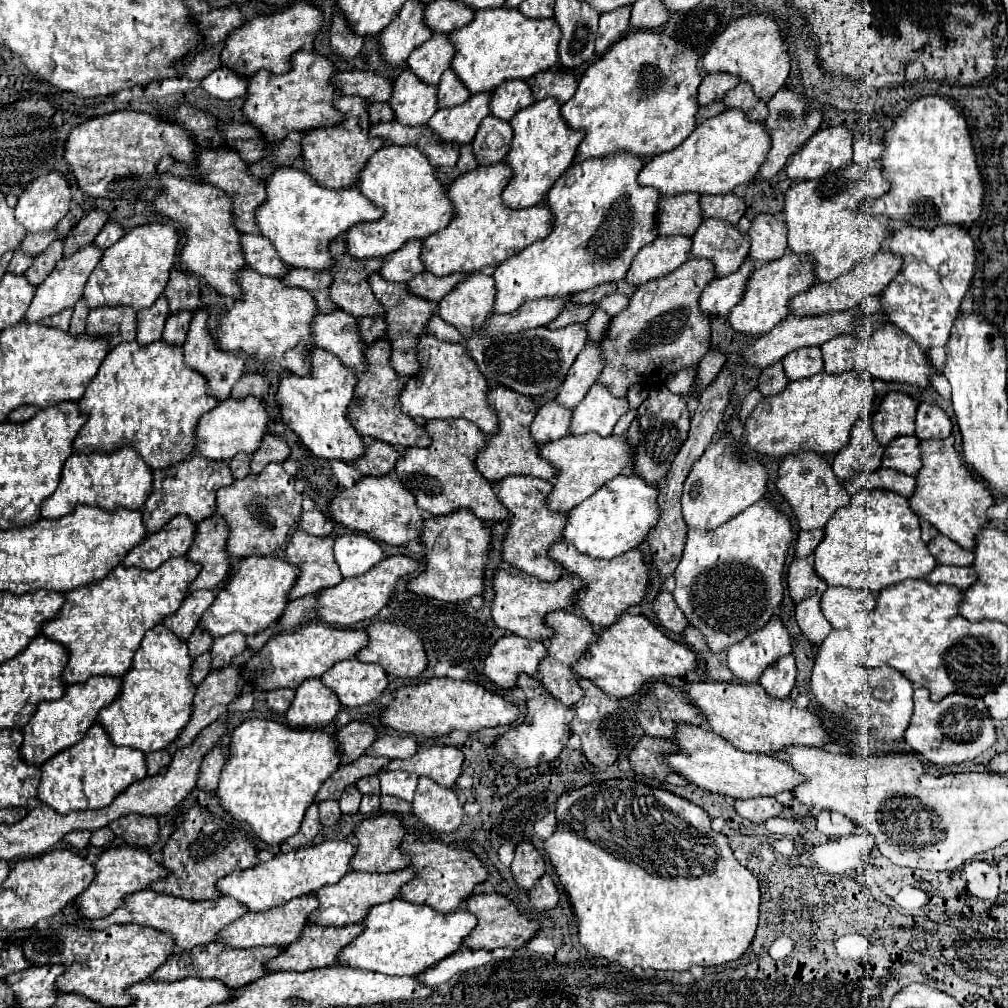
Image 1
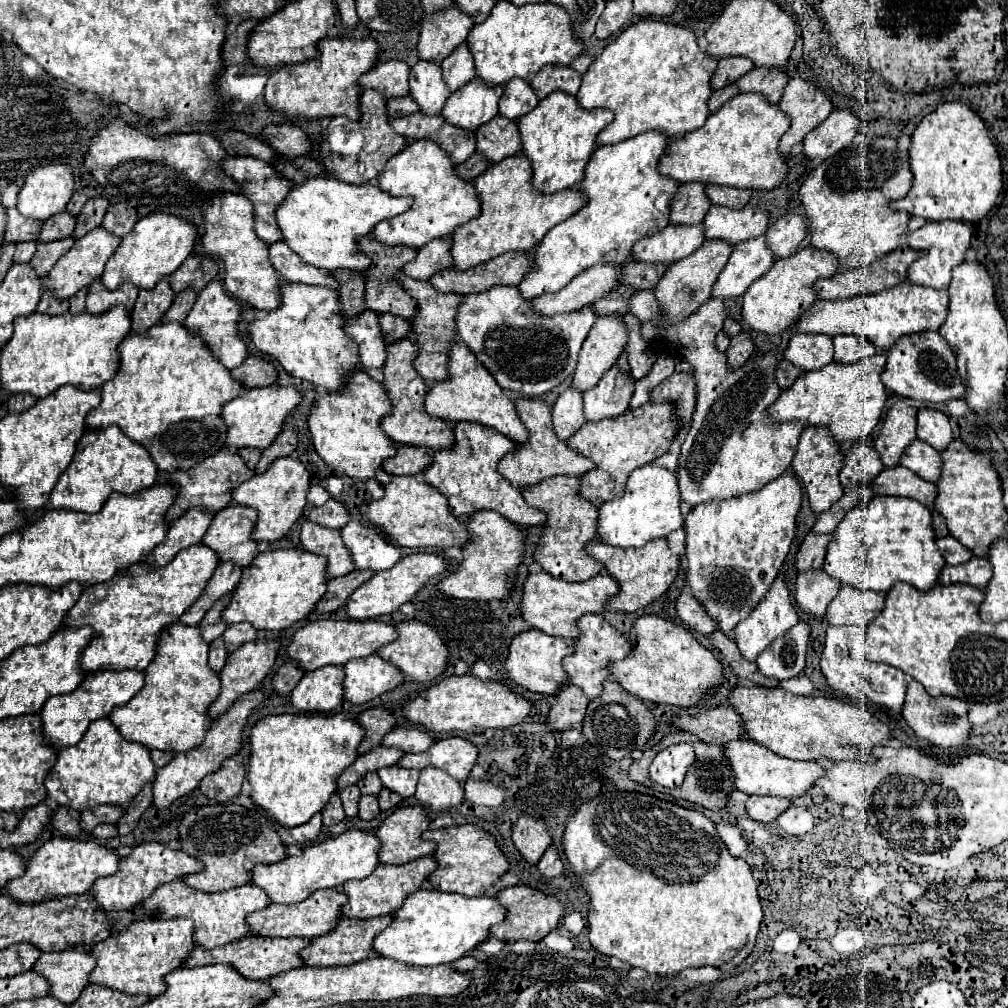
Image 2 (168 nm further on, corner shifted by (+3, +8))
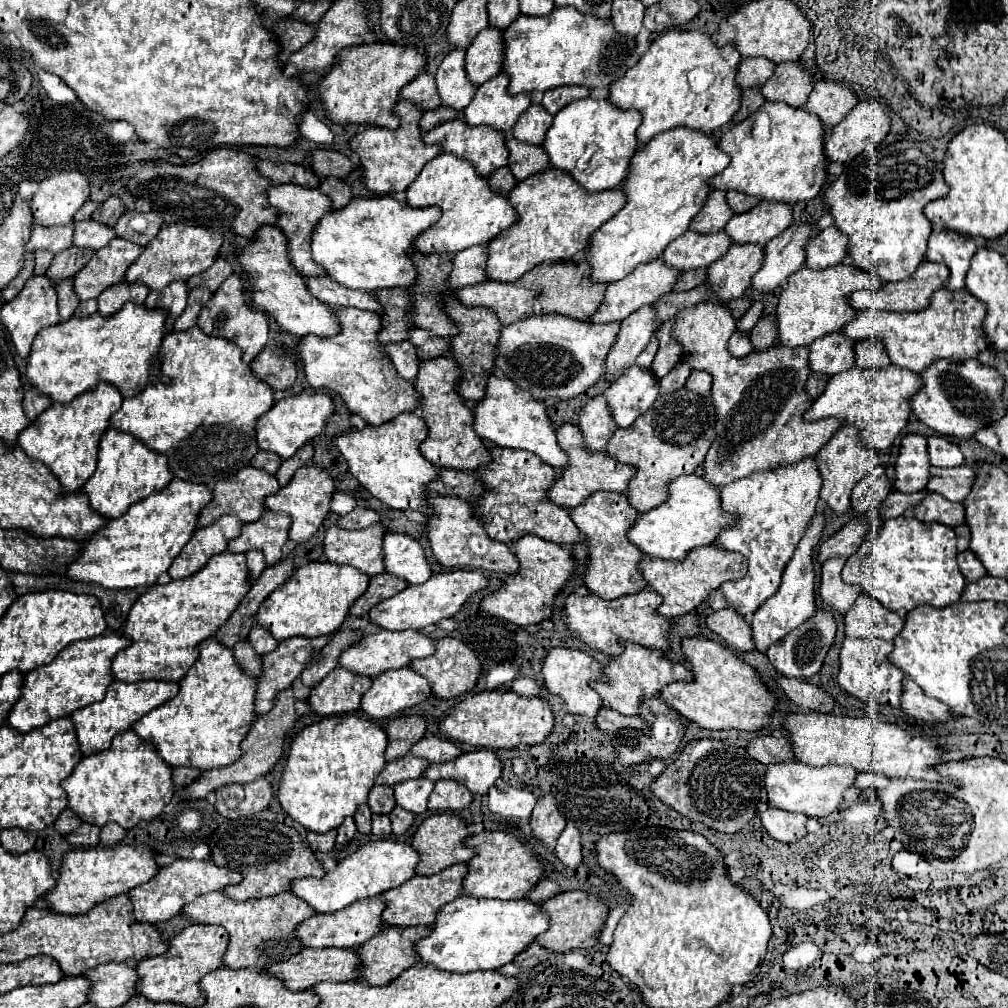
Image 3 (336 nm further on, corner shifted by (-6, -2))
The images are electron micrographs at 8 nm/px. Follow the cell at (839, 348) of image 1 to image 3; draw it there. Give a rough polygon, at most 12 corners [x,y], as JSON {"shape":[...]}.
{"shape":[[881,340],[855,344],[857,368],[885,368],[889,356]]}

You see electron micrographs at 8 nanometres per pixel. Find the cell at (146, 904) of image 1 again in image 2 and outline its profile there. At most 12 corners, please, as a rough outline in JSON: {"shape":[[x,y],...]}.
{"shape":[[182,880],[142,902],[152,918],[196,924],[196,944],[252,936],[246,918],[272,900],[256,884],[208,894]]}

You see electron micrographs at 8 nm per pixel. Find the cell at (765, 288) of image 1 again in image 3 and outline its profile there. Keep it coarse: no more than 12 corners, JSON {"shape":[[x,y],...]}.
{"shape":[[851,264],[801,266],[775,308],[779,344],[809,346],[883,282]]}

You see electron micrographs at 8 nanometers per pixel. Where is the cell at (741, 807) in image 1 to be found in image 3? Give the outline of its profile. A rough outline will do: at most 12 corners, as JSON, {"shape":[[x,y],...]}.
{"shape":[[767,808],[763,828],[779,842],[807,834],[807,818],[797,812]]}

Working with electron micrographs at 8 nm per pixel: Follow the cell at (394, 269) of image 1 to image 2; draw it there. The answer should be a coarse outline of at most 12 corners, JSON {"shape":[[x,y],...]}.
{"shape":[[452,236],[428,242],[402,272],[416,280],[452,268]]}

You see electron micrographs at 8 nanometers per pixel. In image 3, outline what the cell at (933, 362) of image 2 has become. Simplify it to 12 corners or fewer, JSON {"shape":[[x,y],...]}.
{"shape":[[977,358],[935,360],[911,396],[941,436],[1005,416],[1003,378]]}

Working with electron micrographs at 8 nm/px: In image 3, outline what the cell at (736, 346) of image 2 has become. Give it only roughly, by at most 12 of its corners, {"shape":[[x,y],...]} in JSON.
{"shape":[[771,314],[755,324],[749,340],[755,352],[775,344]]}

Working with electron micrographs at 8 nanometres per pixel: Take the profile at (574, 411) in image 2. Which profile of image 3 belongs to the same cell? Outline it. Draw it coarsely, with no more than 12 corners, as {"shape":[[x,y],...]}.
{"shape":[[603,396],[579,412],[585,446],[603,450],[617,428]]}

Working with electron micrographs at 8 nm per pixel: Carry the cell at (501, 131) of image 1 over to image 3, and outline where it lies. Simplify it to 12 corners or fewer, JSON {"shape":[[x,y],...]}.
{"shape":[[509,138],[509,168],[517,180],[549,168],[541,146]]}

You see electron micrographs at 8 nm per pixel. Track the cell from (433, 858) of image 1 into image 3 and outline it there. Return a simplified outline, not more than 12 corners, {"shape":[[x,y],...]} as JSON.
{"shape":[[509,832],[465,838],[463,892],[517,900],[541,862]]}

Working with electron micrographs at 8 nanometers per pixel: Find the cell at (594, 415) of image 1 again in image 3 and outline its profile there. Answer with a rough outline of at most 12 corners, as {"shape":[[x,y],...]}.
{"shape":[[631,366],[605,392],[617,428],[657,400],[651,370]]}

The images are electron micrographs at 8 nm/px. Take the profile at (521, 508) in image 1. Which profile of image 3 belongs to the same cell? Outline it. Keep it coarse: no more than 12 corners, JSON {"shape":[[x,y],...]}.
{"shape":[[617,492],[569,510],[587,548],[585,586],[613,600],[645,588]]}

